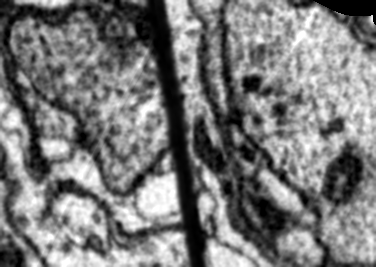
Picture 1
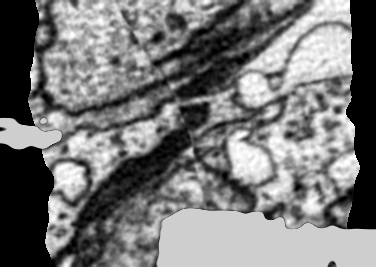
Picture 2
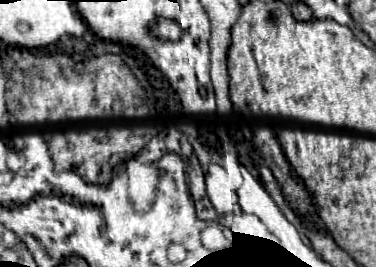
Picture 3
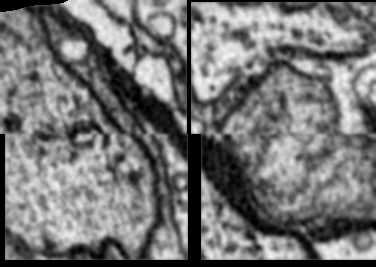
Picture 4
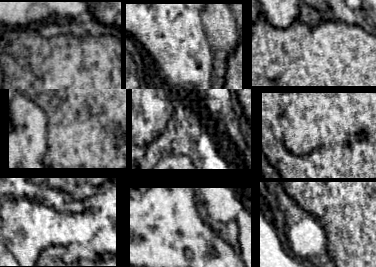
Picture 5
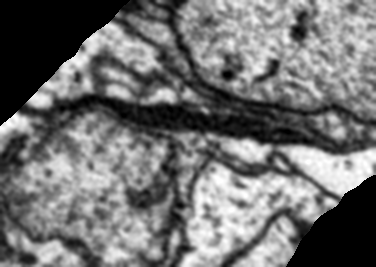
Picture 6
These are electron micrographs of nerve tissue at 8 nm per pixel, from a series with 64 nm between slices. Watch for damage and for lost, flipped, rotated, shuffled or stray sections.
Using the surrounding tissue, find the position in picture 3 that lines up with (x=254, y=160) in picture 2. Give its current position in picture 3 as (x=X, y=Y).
(x=147, y=192)

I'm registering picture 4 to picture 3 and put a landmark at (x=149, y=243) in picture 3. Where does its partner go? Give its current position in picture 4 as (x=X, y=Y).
(x=222, y=29)

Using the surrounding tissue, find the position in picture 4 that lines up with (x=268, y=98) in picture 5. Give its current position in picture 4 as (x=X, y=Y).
(x=127, y=171)

